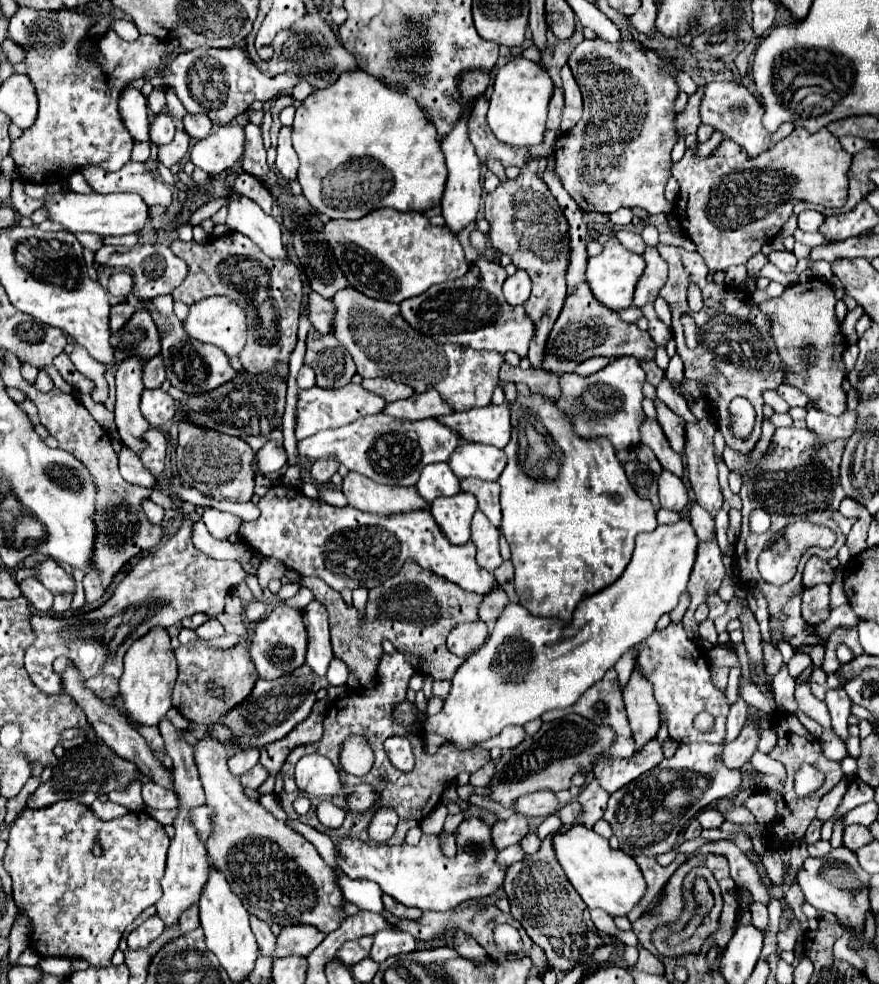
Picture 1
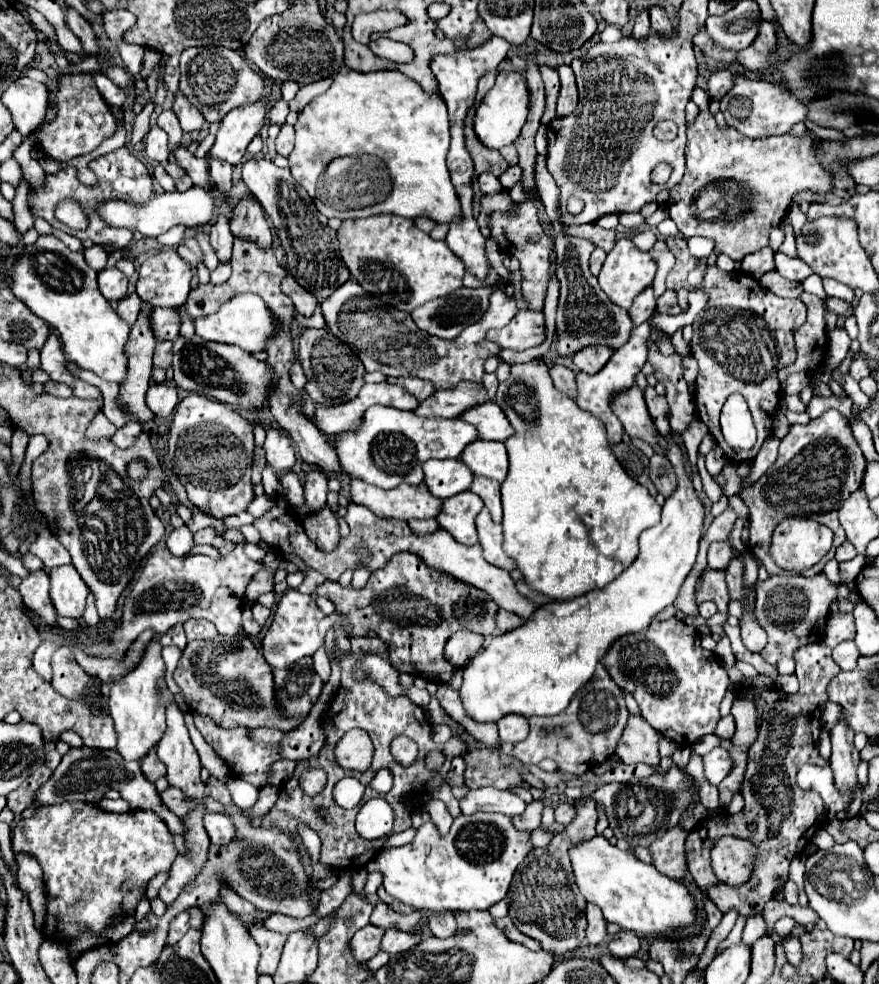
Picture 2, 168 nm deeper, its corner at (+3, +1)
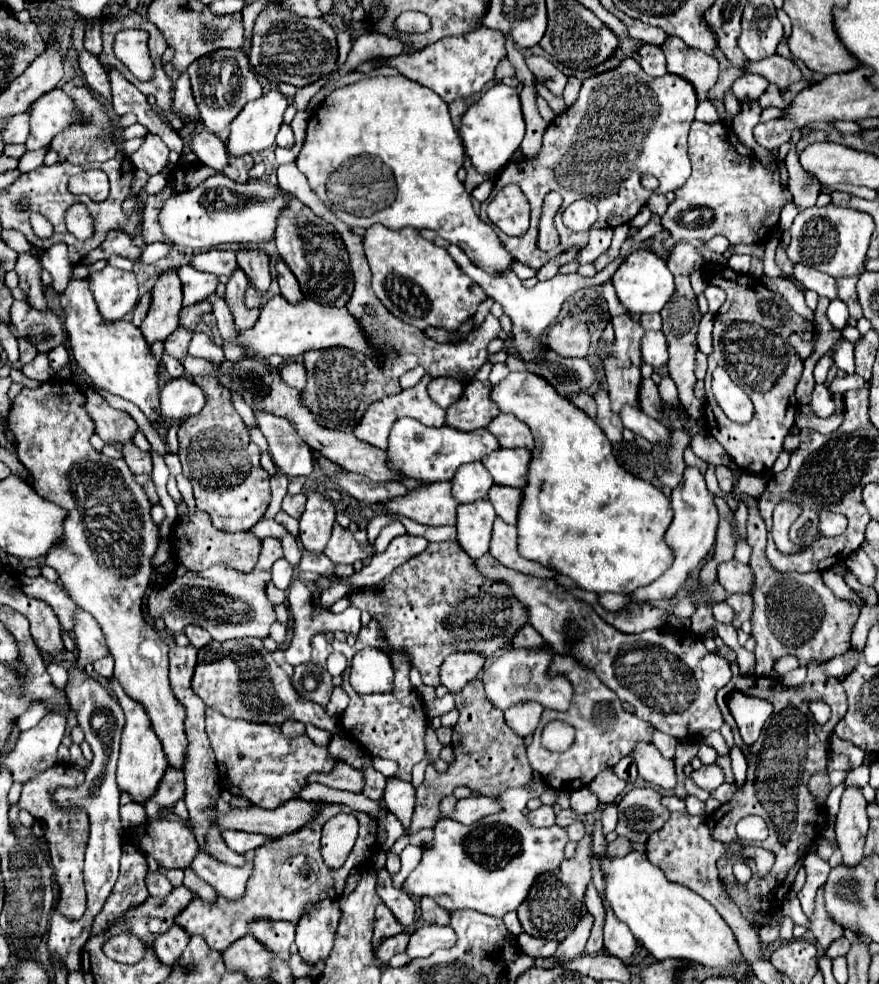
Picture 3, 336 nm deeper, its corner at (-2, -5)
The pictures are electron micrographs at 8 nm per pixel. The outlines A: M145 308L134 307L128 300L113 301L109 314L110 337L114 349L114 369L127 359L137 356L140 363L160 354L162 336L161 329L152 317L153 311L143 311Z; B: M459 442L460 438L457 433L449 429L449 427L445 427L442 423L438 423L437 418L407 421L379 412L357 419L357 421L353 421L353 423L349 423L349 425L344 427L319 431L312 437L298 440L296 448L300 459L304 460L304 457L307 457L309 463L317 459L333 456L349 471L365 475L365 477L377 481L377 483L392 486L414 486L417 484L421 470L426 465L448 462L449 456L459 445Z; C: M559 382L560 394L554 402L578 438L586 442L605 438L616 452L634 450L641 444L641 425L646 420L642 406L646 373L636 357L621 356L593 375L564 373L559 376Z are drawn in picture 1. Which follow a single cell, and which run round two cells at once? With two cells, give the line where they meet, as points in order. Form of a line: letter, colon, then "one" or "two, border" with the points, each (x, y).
A: two, border (140, 308), (117, 330), (112, 332)
B: one
C: one

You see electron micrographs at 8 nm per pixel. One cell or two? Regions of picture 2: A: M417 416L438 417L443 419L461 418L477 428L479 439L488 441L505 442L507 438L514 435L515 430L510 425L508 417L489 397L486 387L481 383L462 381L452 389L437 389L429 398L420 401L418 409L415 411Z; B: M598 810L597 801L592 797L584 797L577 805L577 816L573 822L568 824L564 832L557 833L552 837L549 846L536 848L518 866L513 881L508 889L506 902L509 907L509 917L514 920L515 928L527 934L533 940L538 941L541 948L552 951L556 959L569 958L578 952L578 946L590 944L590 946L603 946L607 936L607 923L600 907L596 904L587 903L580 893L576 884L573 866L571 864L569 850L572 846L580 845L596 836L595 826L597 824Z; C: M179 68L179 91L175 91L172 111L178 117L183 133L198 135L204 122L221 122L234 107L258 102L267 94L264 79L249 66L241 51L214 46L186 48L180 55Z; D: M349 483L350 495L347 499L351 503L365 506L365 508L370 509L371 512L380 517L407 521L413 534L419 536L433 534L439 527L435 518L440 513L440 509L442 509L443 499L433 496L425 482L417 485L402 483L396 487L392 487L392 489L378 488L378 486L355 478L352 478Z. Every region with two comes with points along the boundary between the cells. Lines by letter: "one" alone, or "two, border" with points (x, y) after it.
A: two, border (491, 400), (474, 405), (461, 417)
B: two, border (587, 903), (583, 909), (586, 919), (585, 941)
C: two, border (179, 91), (202, 115), (205, 121)
D: two, border (434, 519), (412, 517), (406, 520)

